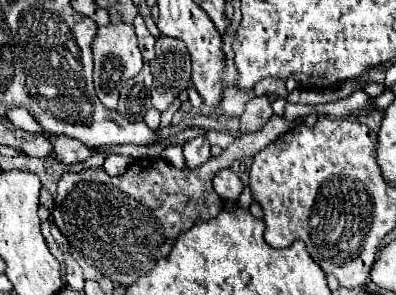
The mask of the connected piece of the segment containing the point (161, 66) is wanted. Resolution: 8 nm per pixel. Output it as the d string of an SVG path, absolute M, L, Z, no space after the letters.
M160 36L156 40L156 56L150 62L154 86L152 106L164 112L172 106L174 98L188 88L190 80L190 54L182 40Z

